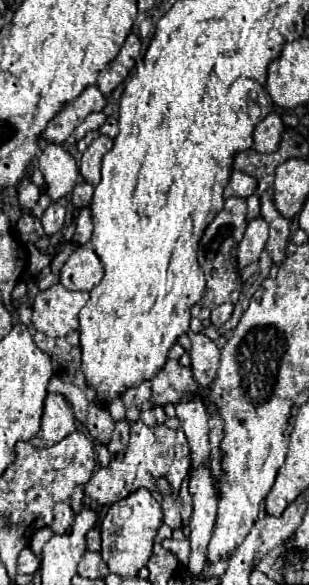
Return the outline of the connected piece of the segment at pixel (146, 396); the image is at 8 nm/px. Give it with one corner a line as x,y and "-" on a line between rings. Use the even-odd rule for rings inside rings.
142,380
140,384
126,388
120,398
124,400
126,410
128,410
128,412
126,412
126,418
128,418
128,420
136,420
136,418
138,418
138,406
152,400
150,380

